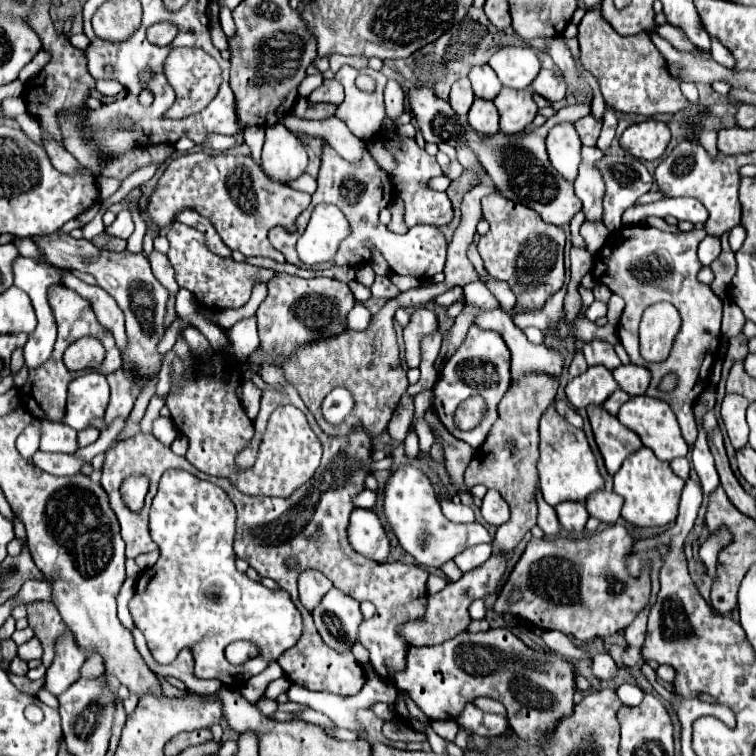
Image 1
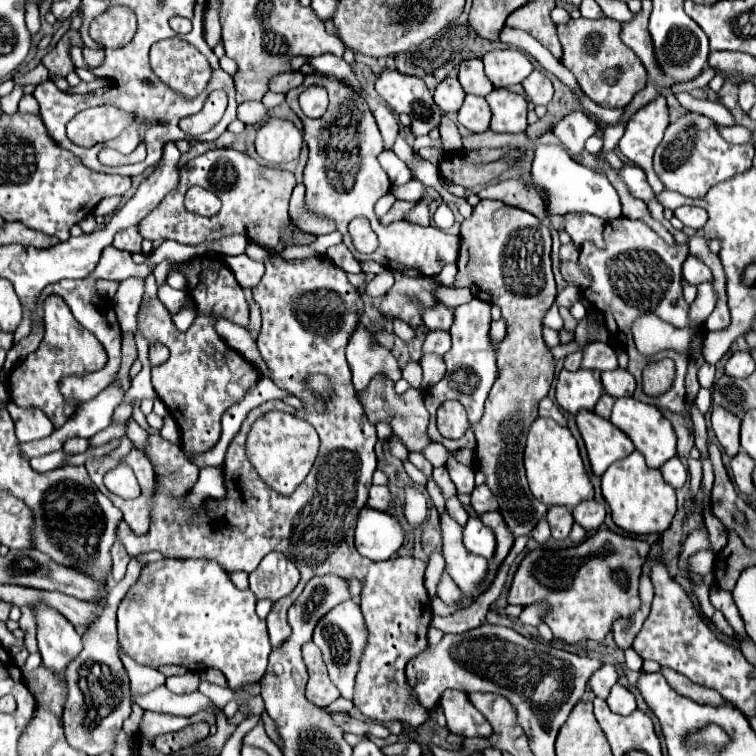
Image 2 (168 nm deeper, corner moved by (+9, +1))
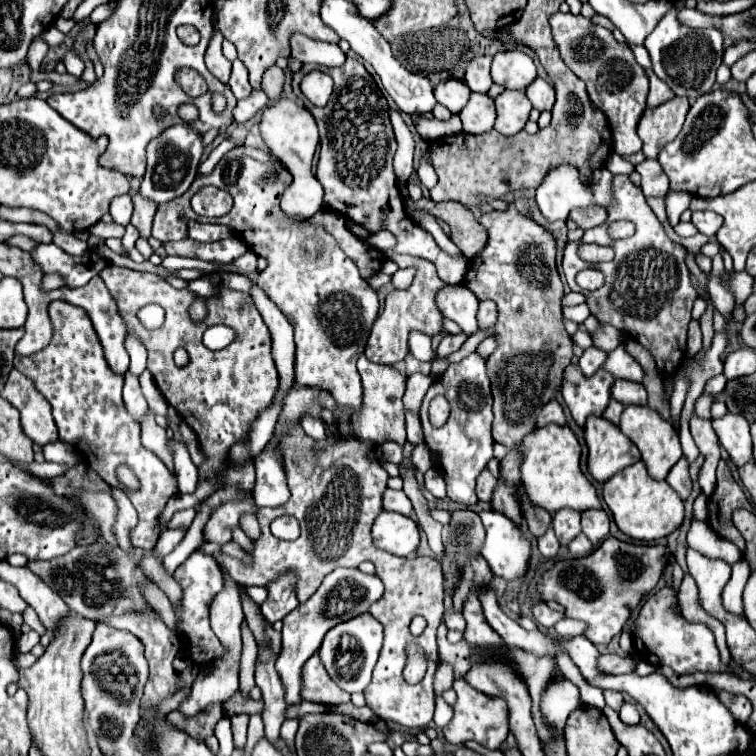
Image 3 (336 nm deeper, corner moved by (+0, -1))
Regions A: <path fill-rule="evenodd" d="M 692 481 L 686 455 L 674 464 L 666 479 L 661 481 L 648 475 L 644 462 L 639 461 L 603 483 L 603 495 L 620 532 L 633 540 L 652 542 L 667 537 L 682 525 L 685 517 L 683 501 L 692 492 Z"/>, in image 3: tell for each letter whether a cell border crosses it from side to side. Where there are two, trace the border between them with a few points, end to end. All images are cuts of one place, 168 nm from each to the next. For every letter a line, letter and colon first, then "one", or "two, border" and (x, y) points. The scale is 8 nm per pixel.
A: two, border (665, 480), (673, 490), (683, 500)

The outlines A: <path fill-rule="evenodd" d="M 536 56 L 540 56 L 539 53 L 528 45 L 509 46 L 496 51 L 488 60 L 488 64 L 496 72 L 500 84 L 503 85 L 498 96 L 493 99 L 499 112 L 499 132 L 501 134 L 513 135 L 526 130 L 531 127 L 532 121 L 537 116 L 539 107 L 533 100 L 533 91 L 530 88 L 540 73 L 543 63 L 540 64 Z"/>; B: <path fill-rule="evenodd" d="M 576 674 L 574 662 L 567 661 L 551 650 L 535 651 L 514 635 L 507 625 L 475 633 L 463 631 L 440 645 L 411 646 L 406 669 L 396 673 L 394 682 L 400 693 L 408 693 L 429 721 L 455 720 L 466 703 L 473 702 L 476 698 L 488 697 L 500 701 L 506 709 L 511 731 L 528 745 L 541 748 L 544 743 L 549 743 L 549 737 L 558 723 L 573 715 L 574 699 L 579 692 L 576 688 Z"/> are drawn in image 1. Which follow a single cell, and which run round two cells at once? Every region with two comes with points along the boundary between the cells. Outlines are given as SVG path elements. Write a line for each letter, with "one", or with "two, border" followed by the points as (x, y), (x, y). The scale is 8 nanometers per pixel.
A: two, border (503, 86), (516, 89), (529, 89)
B: one

